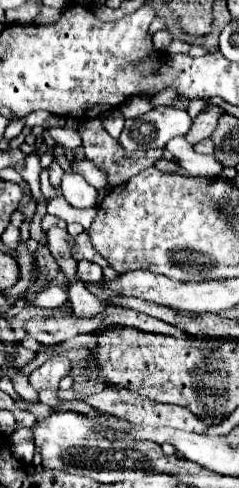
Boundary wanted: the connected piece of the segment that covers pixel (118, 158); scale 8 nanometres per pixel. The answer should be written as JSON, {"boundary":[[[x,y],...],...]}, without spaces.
{"boundary":[[[86,120],[86,124],[80,124],[78,132],[86,150],[86,158],[98,162],[98,166],[108,172],[108,186],[112,188],[126,182],[140,170],[154,166],[154,160],[162,158],[164,154],[162,148],[148,152],[126,152],[120,142],[104,130],[102,120]]]}

